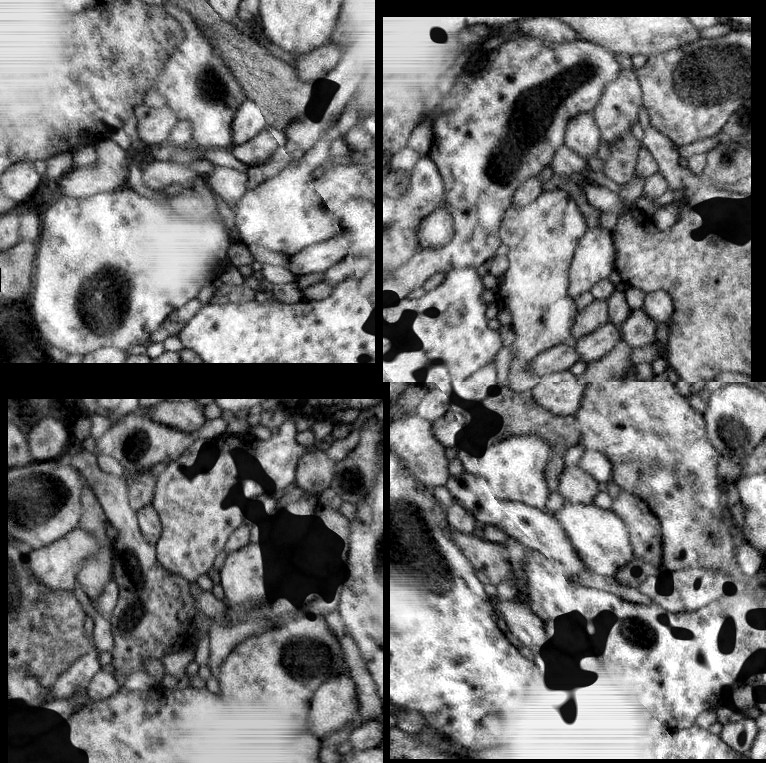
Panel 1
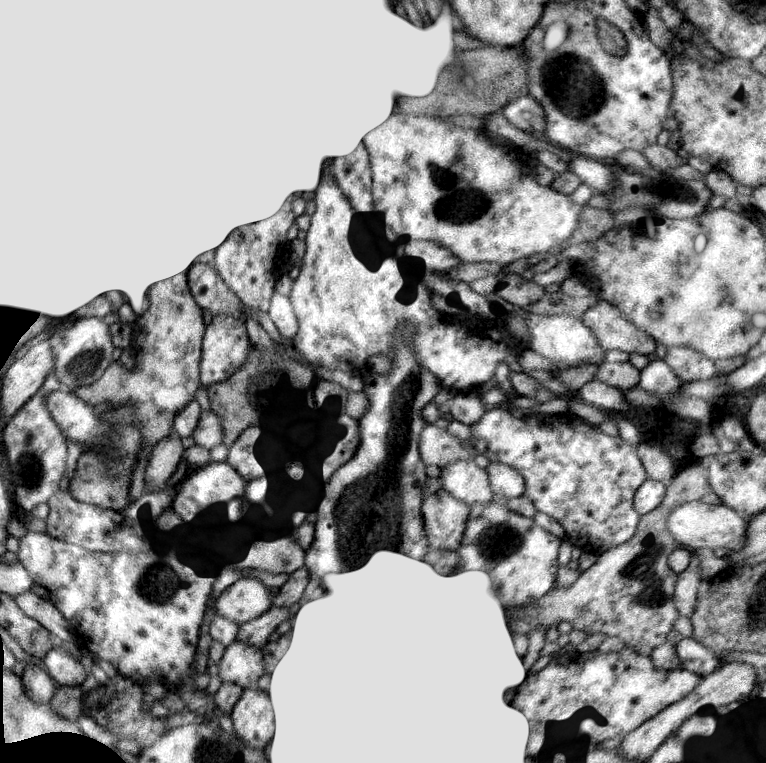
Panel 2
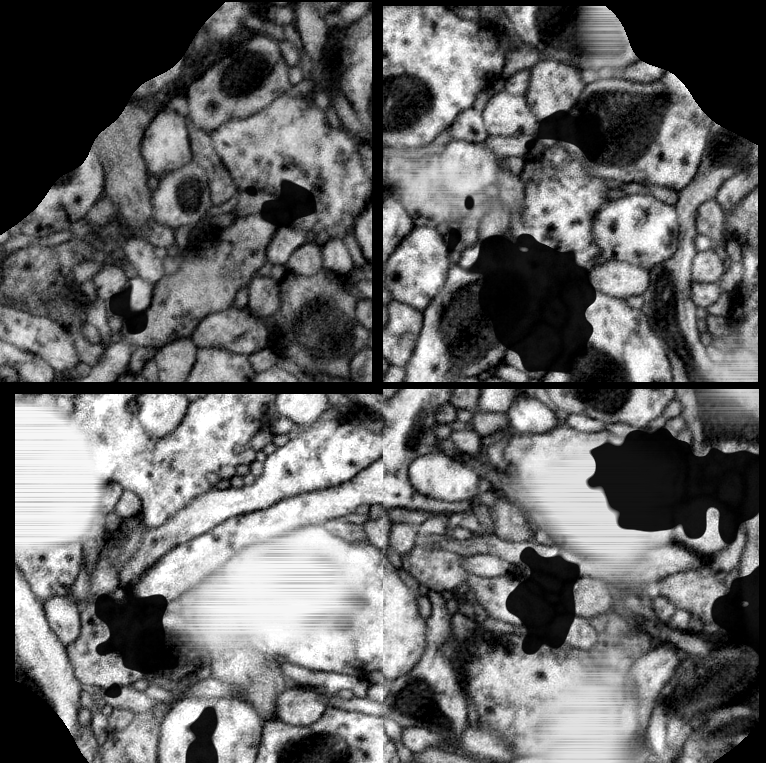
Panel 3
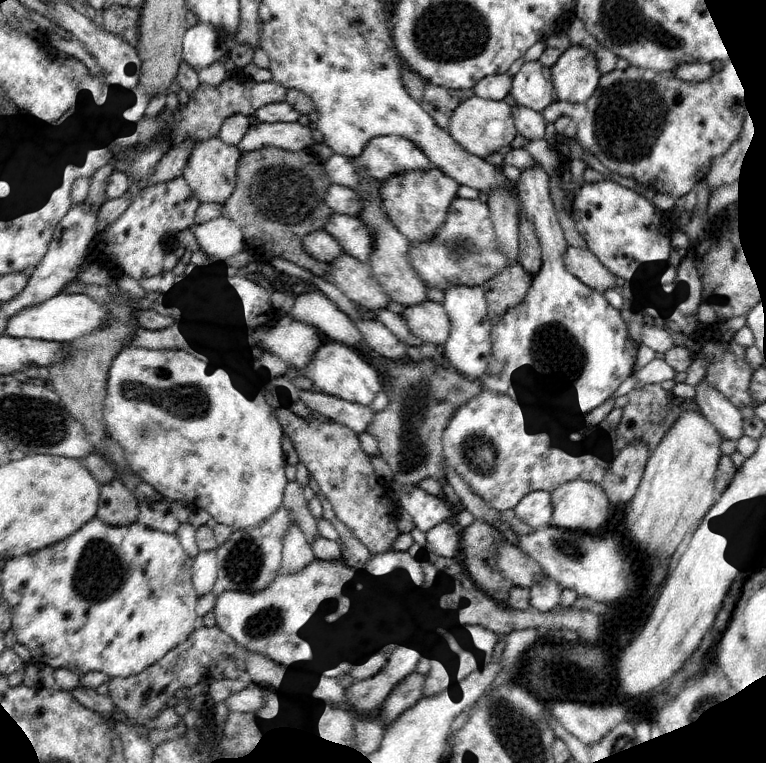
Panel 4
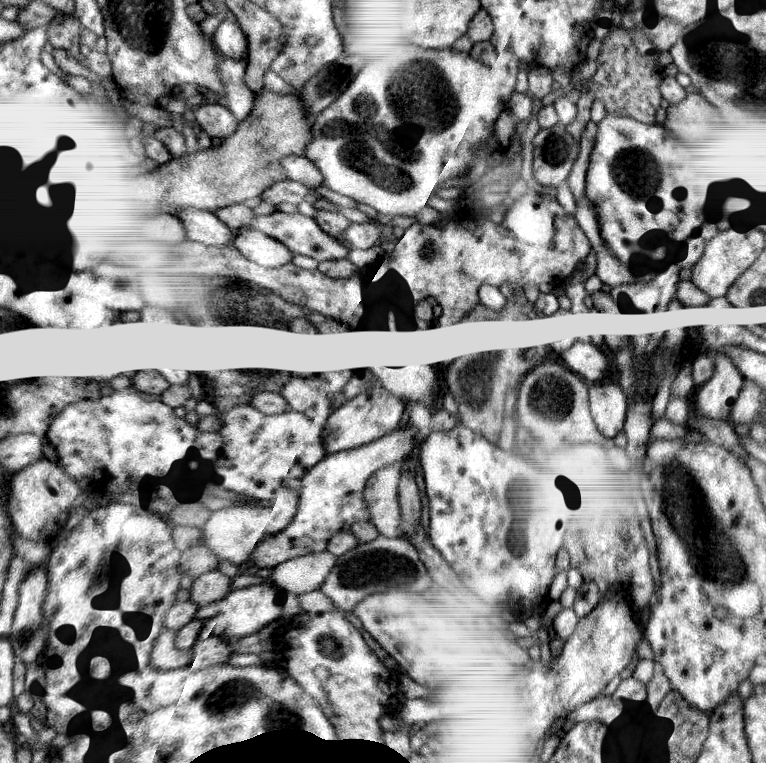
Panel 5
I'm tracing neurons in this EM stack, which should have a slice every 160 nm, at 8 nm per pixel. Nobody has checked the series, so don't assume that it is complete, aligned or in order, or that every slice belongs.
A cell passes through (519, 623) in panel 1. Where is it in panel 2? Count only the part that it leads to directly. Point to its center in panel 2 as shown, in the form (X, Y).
(292, 593)

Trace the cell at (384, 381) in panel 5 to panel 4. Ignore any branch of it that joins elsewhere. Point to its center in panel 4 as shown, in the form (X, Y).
(427, 319)

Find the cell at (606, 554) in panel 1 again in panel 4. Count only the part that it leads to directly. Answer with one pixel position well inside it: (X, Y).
(394, 157)

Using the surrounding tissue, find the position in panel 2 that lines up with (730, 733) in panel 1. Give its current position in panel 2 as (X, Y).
(77, 676)

